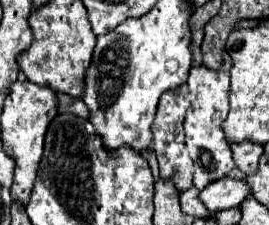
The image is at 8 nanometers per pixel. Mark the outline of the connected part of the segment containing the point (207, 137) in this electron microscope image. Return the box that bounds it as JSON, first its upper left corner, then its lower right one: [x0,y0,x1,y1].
[184,66,232,190]

